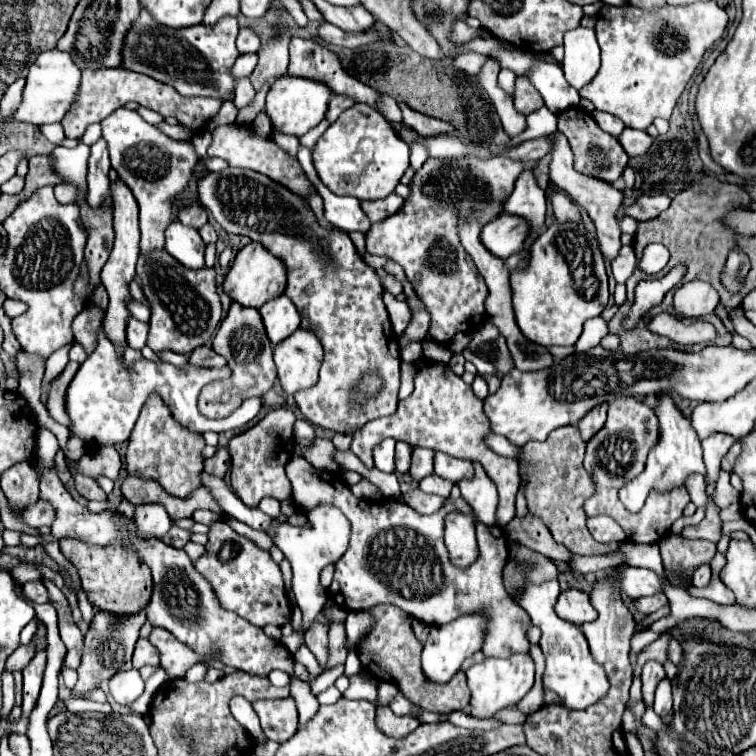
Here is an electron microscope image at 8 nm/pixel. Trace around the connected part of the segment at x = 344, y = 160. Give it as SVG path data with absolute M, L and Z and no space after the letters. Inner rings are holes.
M355 103L319 137L313 147L313 165L321 183L335 195L351 195L361 201L383 199L393 193L409 167L409 145L371 105Z

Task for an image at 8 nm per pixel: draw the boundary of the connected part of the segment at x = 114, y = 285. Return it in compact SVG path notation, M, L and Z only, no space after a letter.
M117 179L111 181L109 185L111 191L111 199L113 199L113 207L115 207L115 245L113 251L109 255L109 261L105 263L103 271L101 271L101 281L109 293L109 307L107 307L107 317L105 317L105 333L109 335L109 339L115 343L119 355L123 355L123 347L127 345L125 339L125 319L129 319L129 311L125 307L125 297L129 297L129 281L135 277L135 263L139 257L139 219L137 219L137 201L133 197L133 193L129 191L129 187Z

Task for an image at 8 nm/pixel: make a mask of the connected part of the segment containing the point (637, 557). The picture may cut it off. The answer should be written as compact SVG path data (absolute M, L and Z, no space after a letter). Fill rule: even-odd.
M625 541L619 551L623 551L627 555L627 565L633 567L647 567L647 569L655 569L659 571L659 575L663 575L663 567L657 565L661 563L661 555L659 555L659 547L657 543L649 543L649 545L639 545L633 541Z

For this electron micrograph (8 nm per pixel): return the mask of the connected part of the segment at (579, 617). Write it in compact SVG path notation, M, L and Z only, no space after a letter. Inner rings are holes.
M567 589L559 595L557 599L557 605L555 605L555 611L561 619L581 627L583 623L587 621L593 621L595 619L595 613L593 613L593 605L589 603L589 595L579 591L579 589Z

